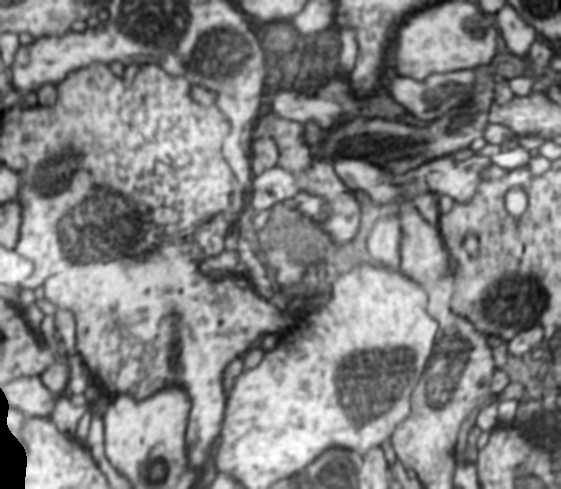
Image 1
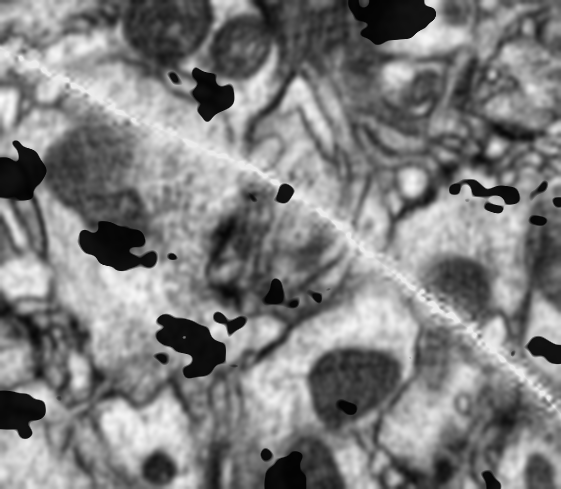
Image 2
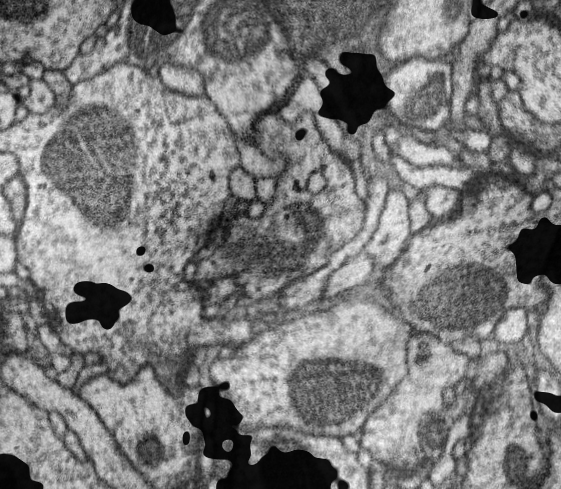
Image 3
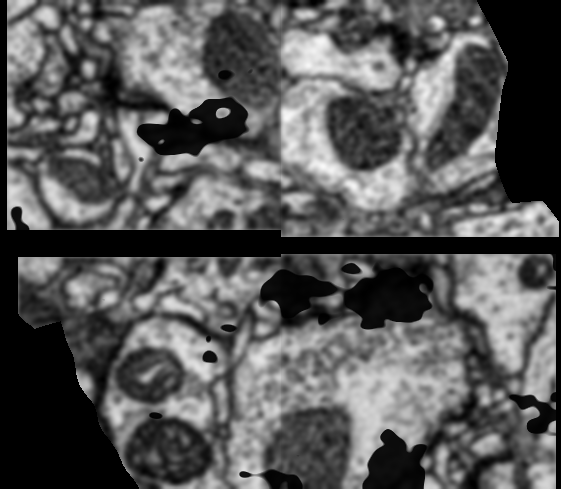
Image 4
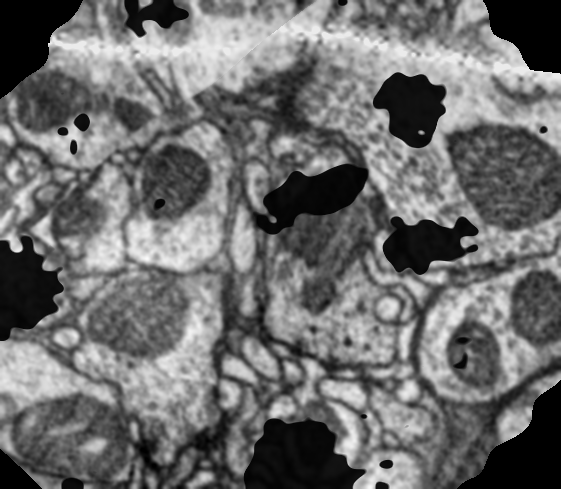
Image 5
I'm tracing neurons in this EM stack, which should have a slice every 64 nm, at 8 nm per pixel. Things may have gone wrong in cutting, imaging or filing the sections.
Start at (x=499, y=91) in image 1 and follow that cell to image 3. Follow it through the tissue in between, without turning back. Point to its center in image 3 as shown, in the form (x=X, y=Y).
(x=490, y=114)

